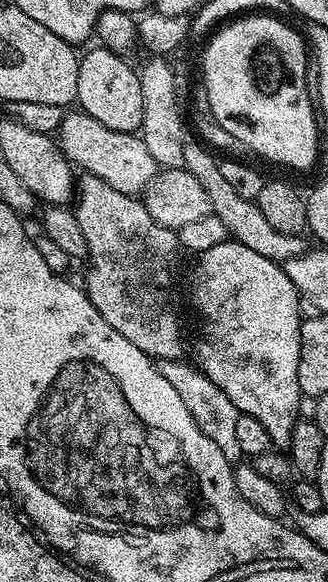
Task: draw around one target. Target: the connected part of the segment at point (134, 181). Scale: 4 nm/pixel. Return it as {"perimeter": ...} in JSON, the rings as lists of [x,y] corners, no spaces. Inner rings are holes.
{"perimeter":[[[80,110],[70,111],[62,122],[59,147],[66,160],[82,173],[101,178],[107,182],[107,186],[115,186],[115,190],[128,196],[144,193],[145,187],[159,171],[155,158],[151,158],[140,135],[111,130],[103,126],[103,122],[95,122],[95,118]]]}

